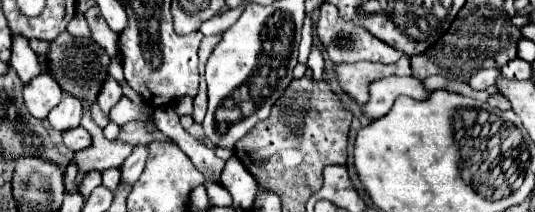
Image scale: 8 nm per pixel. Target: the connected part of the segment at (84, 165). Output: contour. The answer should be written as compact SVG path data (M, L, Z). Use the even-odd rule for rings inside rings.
M86 106L86 114L82 116L82 124L84 128L90 132L92 136L92 146L88 150L76 152L72 156L72 162L76 164L76 168L80 172L92 172L92 170L108 170L108 168L120 168L120 162L124 162L128 158L128 154L132 152L132 144L120 142L120 140L106 140L102 134L102 128L98 128L88 112Z

